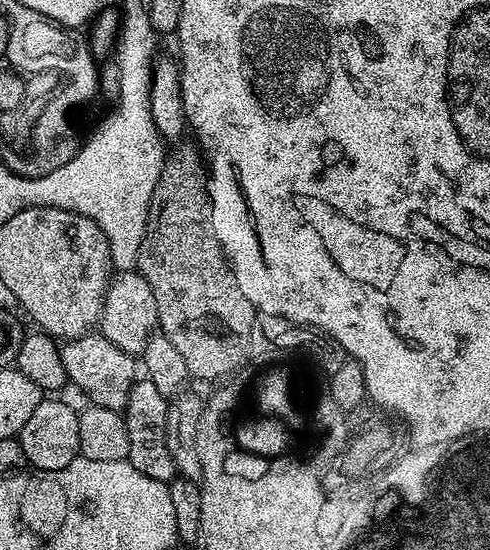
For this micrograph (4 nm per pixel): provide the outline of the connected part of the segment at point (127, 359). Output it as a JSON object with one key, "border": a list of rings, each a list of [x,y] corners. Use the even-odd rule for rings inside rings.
{"border":[[[89,334],[69,340],[61,347],[60,353],[69,381],[73,385],[76,383],[89,396],[87,399],[91,403],[123,413],[132,385],[138,379],[138,364],[131,354],[126,350],[118,350],[118,346],[114,346],[114,342],[102,334]]]}

